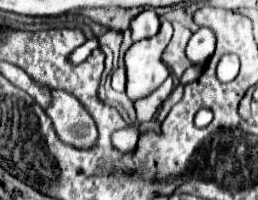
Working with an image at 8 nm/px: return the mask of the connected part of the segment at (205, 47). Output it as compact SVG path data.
M200 28L200 30L196 30L192 34L192 38L190 38L188 46L186 46L186 56L194 64L204 64L214 54L214 46L216 46L214 32L210 28Z

